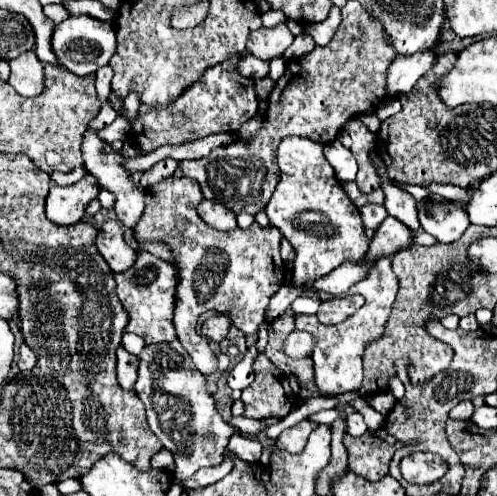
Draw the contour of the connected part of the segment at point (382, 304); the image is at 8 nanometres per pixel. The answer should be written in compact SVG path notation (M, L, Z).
M393 255L379 257L373 267L367 271L367 275L351 287L351 293L361 293L367 299L367 305L355 311L351 317L347 317L339 325L321 325L315 315L295 315L297 329L309 331L315 337L315 347L313 347L313 363L315 363L315 383L321 387L325 393L347 393L355 391L361 387L363 381L363 367L361 367L361 357L367 349L369 343L381 339L385 333L385 323L389 319L395 295L397 295L397 279L391 269L391 259Z

